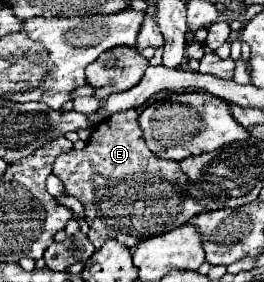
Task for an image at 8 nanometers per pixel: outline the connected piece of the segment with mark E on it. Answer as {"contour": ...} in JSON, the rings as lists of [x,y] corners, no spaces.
{"contour":[[[128,109],[126,113],[116,113],[92,129],[92,135],[82,151],[64,153],[54,161],[54,175],[62,179],[66,191],[74,195],[86,209],[86,221],[90,225],[88,239],[96,249],[100,249],[108,239],[116,239],[126,247],[136,247],[140,241],[148,237],[156,237],[190,221],[194,215],[202,213],[204,207],[196,205],[192,197],[186,193],[186,177],[180,173],[176,161],[158,159],[142,141],[142,131],[138,127],[136,109]]]}

